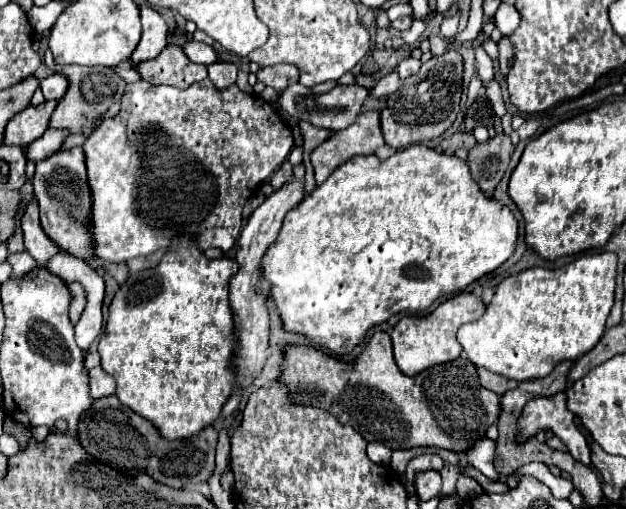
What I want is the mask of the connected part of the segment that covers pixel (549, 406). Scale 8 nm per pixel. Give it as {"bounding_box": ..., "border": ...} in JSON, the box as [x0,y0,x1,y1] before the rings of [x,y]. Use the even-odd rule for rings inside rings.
{"bounding_box":[519,391,591,463],"border":[[[563,391],[551,397],[535,397],[525,405],[519,419],[521,437],[531,437],[541,429],[555,433],[555,437],[559,437],[567,445],[567,449],[579,463],[591,463],[587,439],[577,427],[575,415],[567,409],[567,395]]]}

